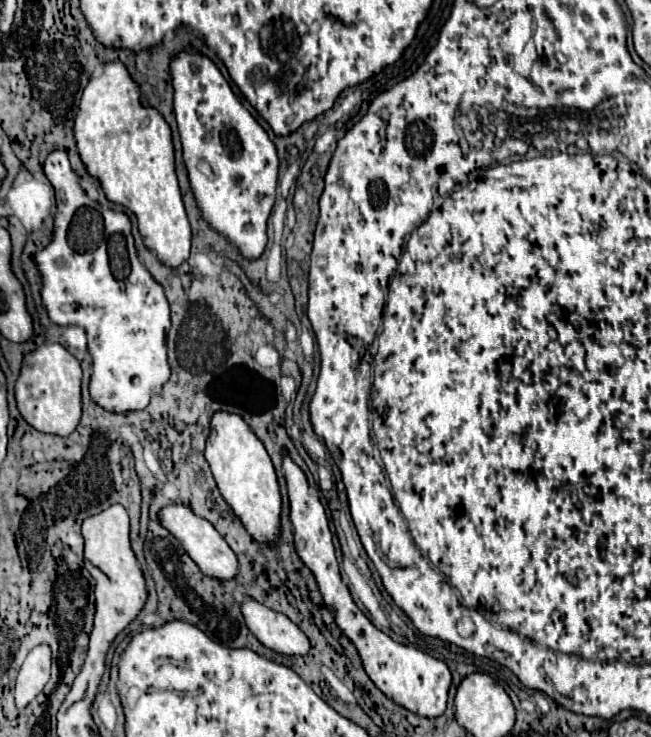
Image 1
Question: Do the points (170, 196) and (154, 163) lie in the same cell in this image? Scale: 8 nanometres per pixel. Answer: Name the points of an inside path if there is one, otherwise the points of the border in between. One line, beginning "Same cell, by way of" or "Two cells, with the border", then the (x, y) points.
Same cell, by way of (161, 180)

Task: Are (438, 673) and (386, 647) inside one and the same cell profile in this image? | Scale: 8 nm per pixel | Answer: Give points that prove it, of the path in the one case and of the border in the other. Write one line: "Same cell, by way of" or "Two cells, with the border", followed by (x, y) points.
Same cell, by way of (413, 657)

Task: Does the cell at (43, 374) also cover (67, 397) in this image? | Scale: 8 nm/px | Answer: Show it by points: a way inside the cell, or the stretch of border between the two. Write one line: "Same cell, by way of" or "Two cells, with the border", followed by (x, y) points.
Same cell, by way of (55, 383)

